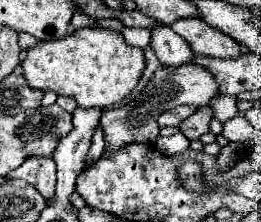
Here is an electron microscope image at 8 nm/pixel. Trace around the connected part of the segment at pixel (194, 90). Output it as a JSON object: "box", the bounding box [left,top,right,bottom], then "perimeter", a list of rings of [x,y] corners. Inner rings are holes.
{"box":[101,63,217,155],"perimeter":[[[185,63],[179,67],[165,67],[165,65],[159,67],[135,101],[121,105],[117,109],[103,111],[101,125],[103,125],[103,133],[105,133],[105,153],[113,155],[115,151],[119,151],[121,147],[131,145],[131,143],[155,143],[155,139],[159,135],[157,117],[163,111],[171,111],[177,105],[203,107],[213,99],[215,93],[217,93],[217,83],[215,83],[213,75],[199,65]],[[203,101],[207,101],[207,103],[203,103]]]}

